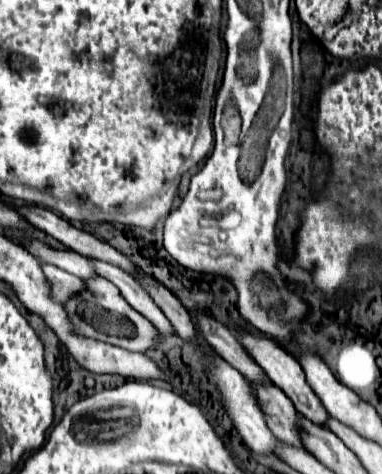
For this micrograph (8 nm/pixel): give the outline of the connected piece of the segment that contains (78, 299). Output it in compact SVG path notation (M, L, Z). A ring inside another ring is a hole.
M93 276L83 282L87 284L87 288L83 288L83 292L77 292L63 304L75 334L101 340L131 352L147 352L149 348L155 346L155 340L159 336L157 328L153 328L153 324L145 316L133 310L109 280L103 280L101 276Z

